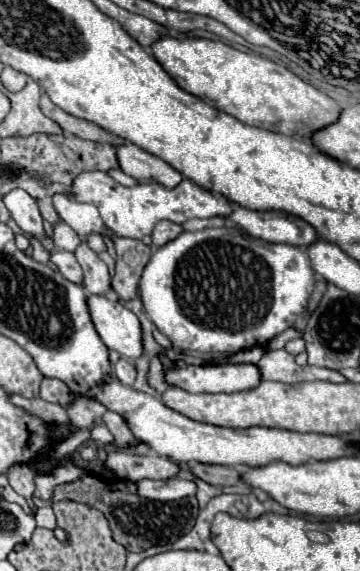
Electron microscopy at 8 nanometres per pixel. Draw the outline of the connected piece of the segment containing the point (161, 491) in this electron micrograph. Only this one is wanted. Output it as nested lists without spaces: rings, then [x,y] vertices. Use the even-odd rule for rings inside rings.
[[[142,479],[138,483],[138,493],[146,499],[152,501],[176,501],[182,497],[196,495],[196,483],[194,481],[184,481],[184,479],[166,479],[166,481],[152,481],[152,479]]]

